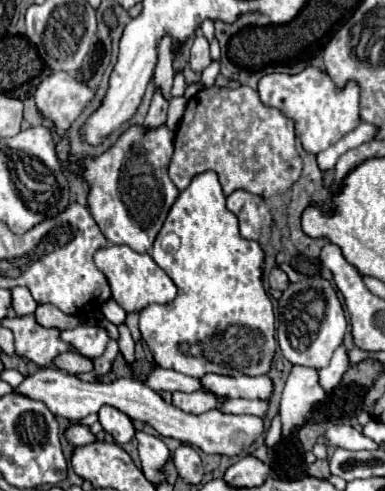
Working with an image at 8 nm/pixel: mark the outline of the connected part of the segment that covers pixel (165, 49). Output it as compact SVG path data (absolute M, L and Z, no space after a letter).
M163 37L159 43L159 63L155 69L155 89L161 91L161 95L169 101L171 99L171 87L173 87L173 59L171 59L171 39Z

